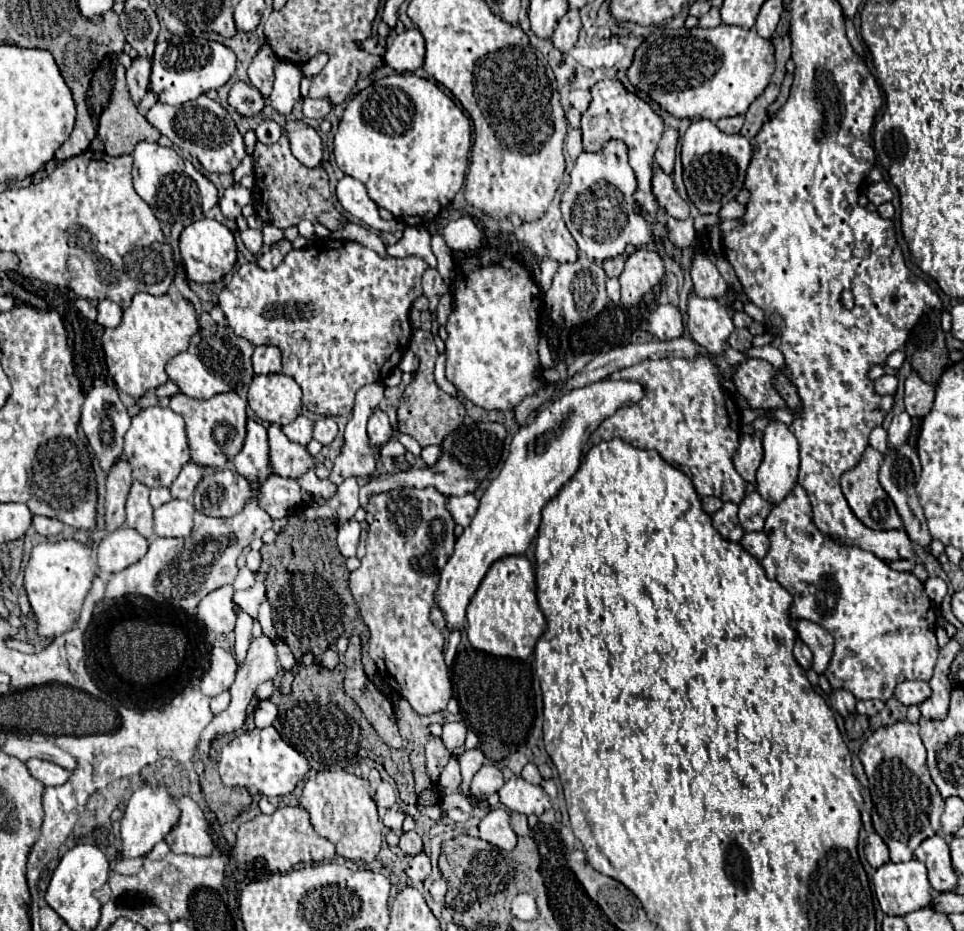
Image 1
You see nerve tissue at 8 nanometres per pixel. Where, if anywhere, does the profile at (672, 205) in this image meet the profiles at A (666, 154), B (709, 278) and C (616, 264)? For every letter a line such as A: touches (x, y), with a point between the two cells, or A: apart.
A: touches (662, 169)
B: apart
C: apart

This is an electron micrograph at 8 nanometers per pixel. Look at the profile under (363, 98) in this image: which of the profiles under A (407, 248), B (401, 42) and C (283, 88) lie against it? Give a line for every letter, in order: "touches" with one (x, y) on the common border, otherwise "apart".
A: touches (416, 226)
B: touches (404, 72)
C: apart

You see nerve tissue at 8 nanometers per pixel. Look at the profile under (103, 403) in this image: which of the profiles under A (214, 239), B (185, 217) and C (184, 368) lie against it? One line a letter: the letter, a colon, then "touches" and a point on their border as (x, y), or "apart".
A: apart
B: apart
C: apart

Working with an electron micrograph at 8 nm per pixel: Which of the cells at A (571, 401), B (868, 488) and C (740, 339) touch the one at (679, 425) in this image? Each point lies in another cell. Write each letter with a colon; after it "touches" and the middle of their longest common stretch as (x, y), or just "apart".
A: touches (625, 406)
B: apart
C: apart

